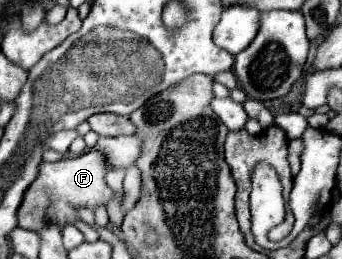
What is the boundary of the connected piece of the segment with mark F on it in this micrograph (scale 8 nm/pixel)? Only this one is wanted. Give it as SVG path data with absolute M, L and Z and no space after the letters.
M87 151L79 157L67 157L57 163L41 161L37 179L29 185L27 193L23 195L23 201L17 213L19 227L29 231L39 231L47 223L57 223L65 227L77 219L79 207L95 209L99 203L107 205L113 193L105 185L105 173L107 173L105 159L97 151Z

